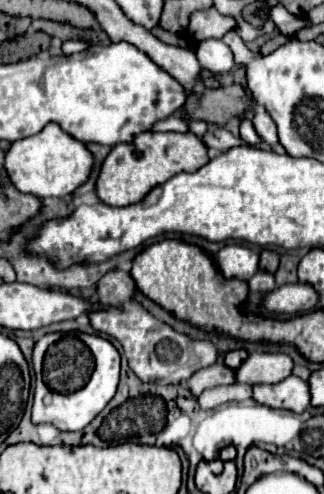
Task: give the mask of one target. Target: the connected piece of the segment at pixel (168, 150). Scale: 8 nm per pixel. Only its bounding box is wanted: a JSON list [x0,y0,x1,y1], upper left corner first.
[96,132,208,206]

